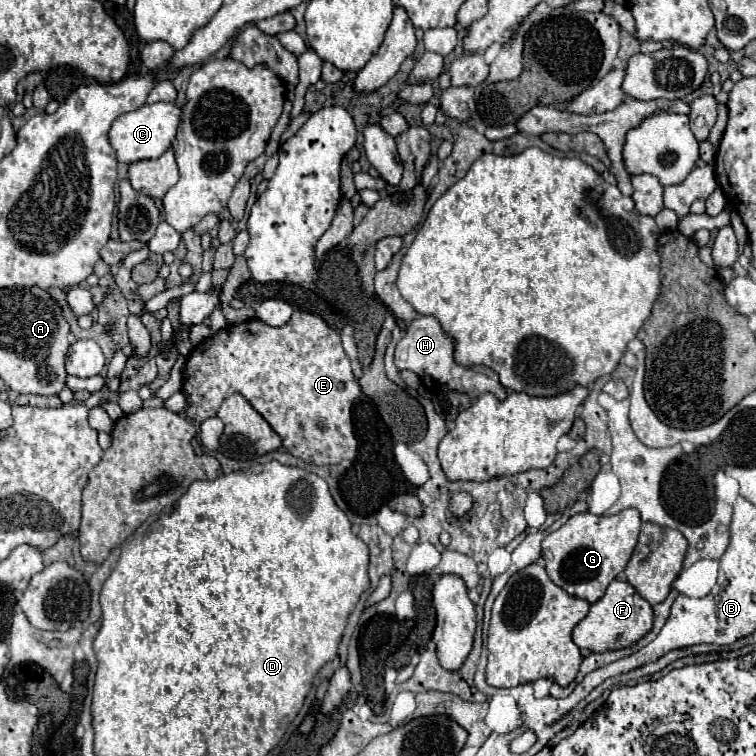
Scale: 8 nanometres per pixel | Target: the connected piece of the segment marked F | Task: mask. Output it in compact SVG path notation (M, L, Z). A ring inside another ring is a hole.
M614 580L608 586L606 594L590 606L588 616L576 624L572 638L580 650L612 652L612 650L628 648L636 644L640 638L644 638L650 632L652 622L654 622L652 606L628 582Z

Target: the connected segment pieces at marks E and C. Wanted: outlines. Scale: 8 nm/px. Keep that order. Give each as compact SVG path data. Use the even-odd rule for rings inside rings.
M294 312L292 320L282 328L270 328L254 318L226 326L190 352L182 374L182 392L188 400L184 416L192 422L200 424L216 416L220 404L228 396L242 394L282 438L284 448L292 456L310 464L338 464L344 458L354 460L356 456L358 444L352 430L352 402L362 392L352 376L350 360L340 344L340 336L316 314Z
M156 102L156 104L144 104L142 108L116 118L110 128L110 144L114 146L118 160L132 164L138 160L158 158L160 154L164 154L170 148L172 140L176 138L180 116L182 108L178 108L174 102Z

